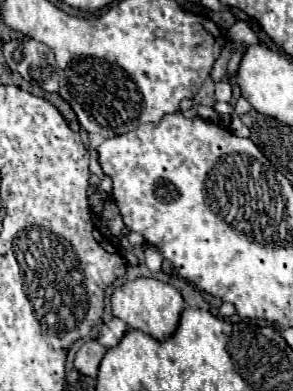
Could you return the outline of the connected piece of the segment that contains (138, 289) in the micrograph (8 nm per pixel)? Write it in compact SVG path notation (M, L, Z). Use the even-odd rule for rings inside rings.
M135 278L115 288L111 296L111 310L113 310L113 316L121 318L129 328L137 328L157 340L167 340L179 324L179 314L183 310L183 298L167 282L161 282L157 278Z

